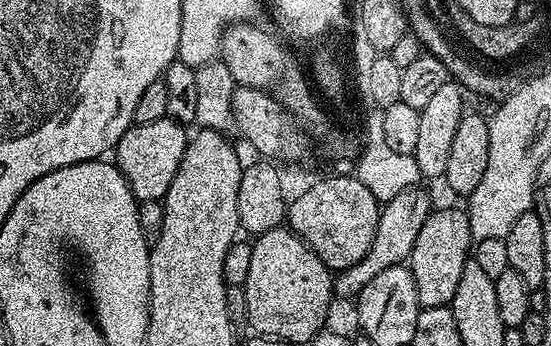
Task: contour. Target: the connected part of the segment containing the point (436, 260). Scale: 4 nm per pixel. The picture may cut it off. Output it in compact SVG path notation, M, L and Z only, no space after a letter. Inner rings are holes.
M438 209L428 213L425 223L421 223L421 231L417 231L417 241L413 243L409 258L415 299L423 309L450 306L453 291L457 289L457 279L461 279L461 271L469 260L469 246L473 241L467 226L466 212Z

